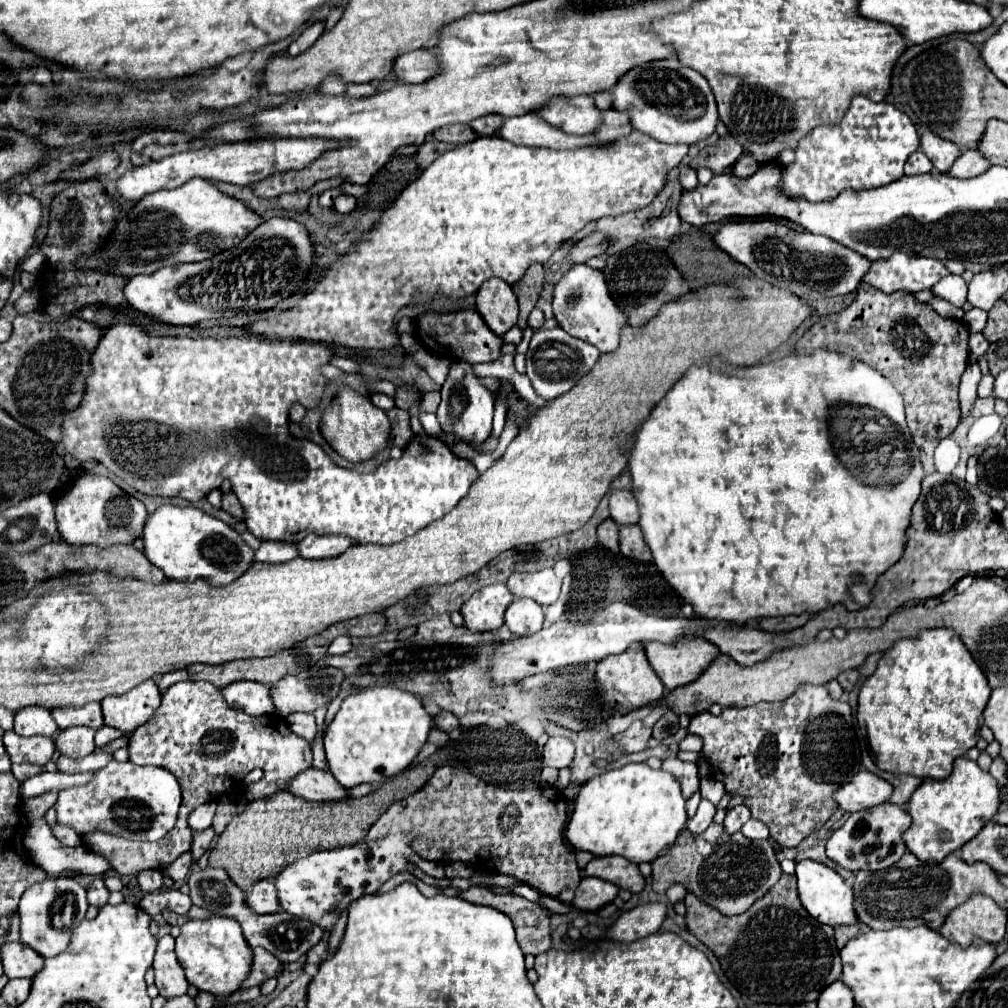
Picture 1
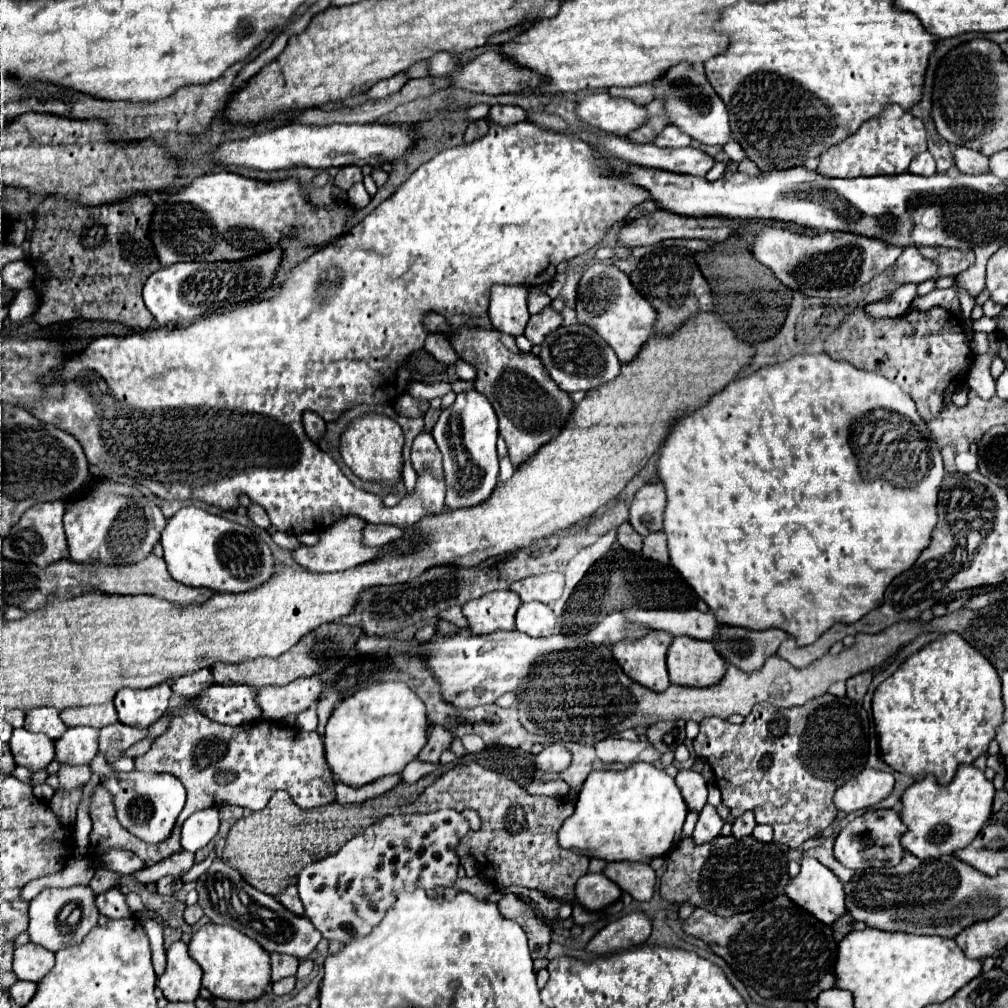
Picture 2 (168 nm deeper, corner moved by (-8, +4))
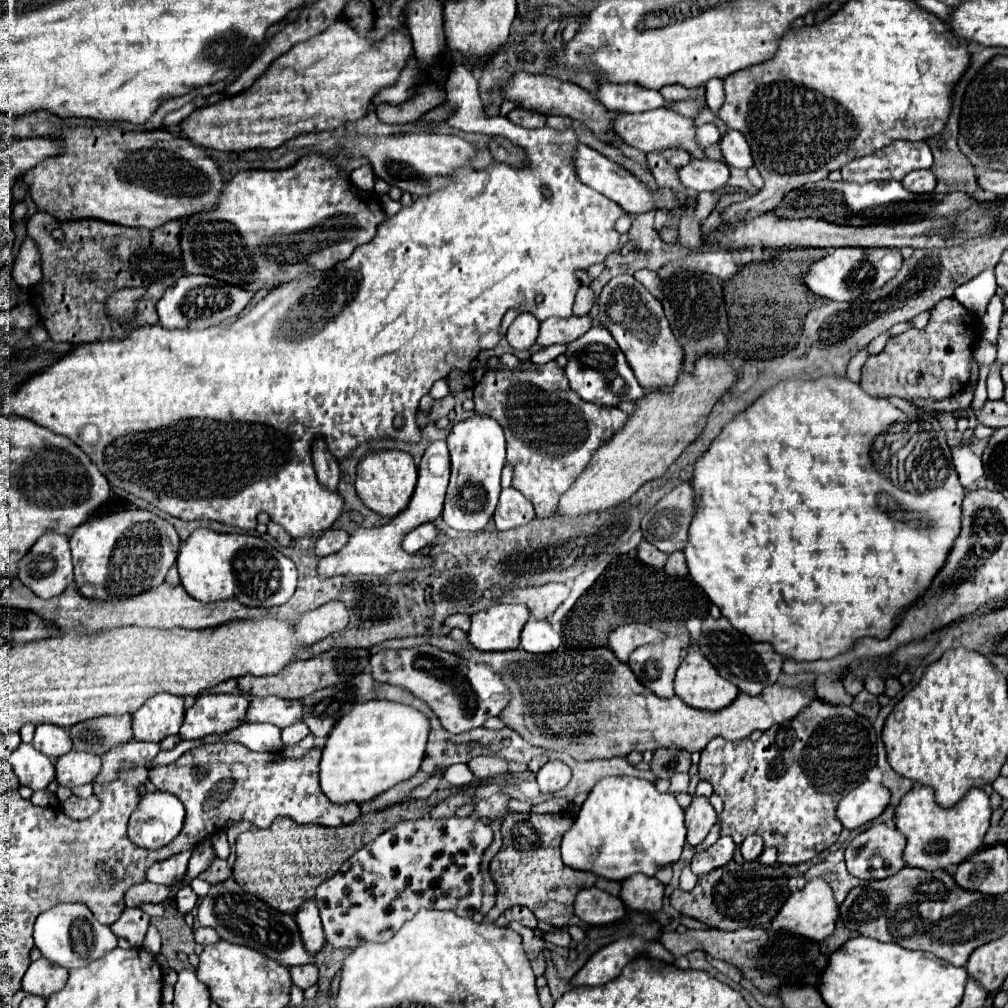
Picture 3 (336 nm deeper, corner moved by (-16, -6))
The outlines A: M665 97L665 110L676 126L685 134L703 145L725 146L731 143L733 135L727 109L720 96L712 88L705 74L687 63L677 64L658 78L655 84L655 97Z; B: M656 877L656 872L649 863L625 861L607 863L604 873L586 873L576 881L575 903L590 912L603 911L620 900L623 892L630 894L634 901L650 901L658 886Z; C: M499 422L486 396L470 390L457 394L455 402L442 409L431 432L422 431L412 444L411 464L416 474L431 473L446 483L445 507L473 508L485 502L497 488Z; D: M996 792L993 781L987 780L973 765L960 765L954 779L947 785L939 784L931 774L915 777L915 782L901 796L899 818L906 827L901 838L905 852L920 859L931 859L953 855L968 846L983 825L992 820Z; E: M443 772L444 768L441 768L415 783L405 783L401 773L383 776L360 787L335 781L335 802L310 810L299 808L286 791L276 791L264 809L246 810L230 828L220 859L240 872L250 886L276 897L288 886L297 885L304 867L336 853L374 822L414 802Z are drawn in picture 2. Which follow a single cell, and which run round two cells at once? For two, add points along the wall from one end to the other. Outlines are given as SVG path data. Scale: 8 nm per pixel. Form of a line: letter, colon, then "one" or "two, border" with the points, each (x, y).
A: one
B: two, border (604, 873), (613, 882), (623, 891)
C: two, border (431, 432), (432, 439), (442, 456), (442, 477)
D: one
E: two, border (403, 781), (383, 794), (365, 801), (346, 804), (335, 802)

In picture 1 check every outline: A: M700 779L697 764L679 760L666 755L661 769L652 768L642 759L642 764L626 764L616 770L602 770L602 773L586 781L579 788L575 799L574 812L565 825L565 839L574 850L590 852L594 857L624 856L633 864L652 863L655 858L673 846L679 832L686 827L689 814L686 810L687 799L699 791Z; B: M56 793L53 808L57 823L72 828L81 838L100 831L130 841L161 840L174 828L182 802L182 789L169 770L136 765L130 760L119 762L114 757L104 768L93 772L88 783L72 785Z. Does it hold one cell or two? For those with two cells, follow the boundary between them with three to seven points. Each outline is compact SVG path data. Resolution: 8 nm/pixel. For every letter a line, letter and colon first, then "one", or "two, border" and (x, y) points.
A: two, border (661, 769), (668, 771), (679, 782), (681, 792), (687, 798)
B: one

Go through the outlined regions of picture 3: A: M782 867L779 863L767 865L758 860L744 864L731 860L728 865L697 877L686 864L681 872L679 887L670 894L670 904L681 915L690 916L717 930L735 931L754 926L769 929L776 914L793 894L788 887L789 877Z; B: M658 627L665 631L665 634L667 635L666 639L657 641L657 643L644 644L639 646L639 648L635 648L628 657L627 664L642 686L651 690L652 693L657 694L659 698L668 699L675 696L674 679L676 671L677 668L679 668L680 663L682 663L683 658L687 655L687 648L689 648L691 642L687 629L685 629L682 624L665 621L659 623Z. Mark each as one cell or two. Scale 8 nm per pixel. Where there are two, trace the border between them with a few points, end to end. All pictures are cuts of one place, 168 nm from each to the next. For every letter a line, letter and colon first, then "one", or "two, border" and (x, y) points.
A: two, border (697, 877), (691, 889), (684, 890), (678, 887)
B: one

